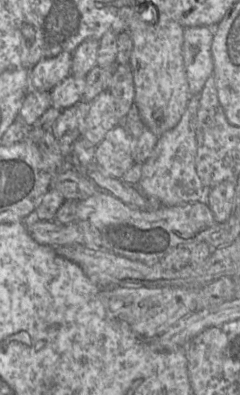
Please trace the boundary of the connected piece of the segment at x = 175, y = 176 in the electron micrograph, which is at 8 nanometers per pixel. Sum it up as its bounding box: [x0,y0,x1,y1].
[139,97,206,206]

